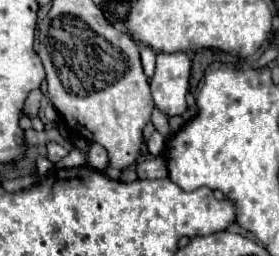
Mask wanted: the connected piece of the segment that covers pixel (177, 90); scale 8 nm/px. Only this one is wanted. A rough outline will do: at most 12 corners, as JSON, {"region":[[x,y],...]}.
{"region":[[156,56],[152,100],[162,112],[186,110],[190,58]]}

